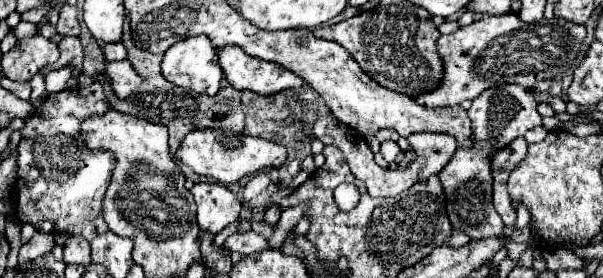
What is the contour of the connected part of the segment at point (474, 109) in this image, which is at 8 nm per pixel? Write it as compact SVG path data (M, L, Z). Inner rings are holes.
M498 84L484 90L478 98L472 100L468 118L472 120L472 148L458 148L454 158L438 174L446 196L446 212L452 226L466 232L474 240L502 236L504 224L492 206L492 152L502 150L502 146L508 146L528 130L542 126L542 118L536 112L534 92L518 84Z

